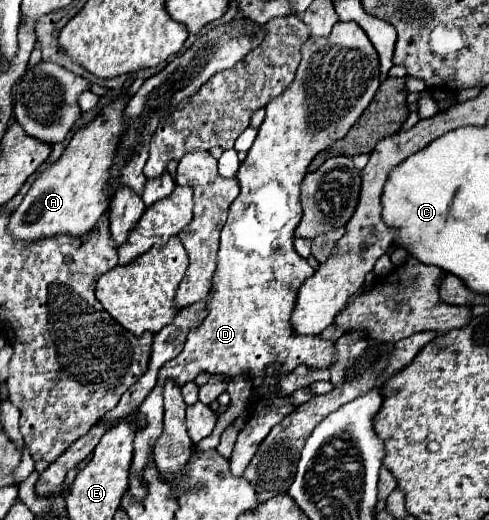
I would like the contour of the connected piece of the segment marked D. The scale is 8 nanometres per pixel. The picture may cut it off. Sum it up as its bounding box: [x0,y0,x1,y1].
[129,22,379,502]

